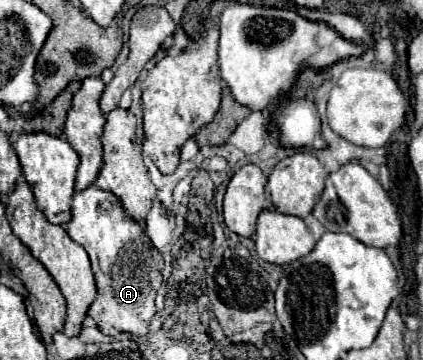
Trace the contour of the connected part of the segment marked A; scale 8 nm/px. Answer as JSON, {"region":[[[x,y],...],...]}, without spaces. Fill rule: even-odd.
{"region":[[[95,185],[85,191],[77,191],[71,203],[71,221],[67,233],[77,241],[91,259],[93,275],[97,281],[97,299],[89,307],[89,315],[105,335],[117,335],[121,331],[137,337],[149,333],[149,321],[155,315],[155,293],[161,287],[161,271],[164,260],[161,253],[151,245],[139,223],[131,221],[119,199]],[[131,241],[131,249],[125,245]]]}

